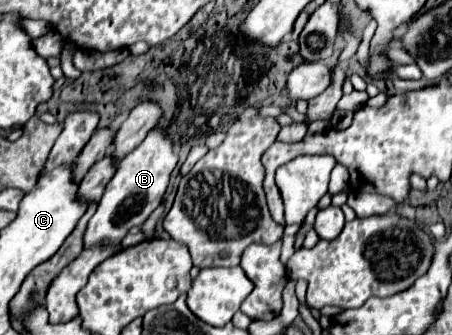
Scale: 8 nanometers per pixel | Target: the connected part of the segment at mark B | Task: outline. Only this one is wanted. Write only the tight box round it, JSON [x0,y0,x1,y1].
[84,127,178,247]

